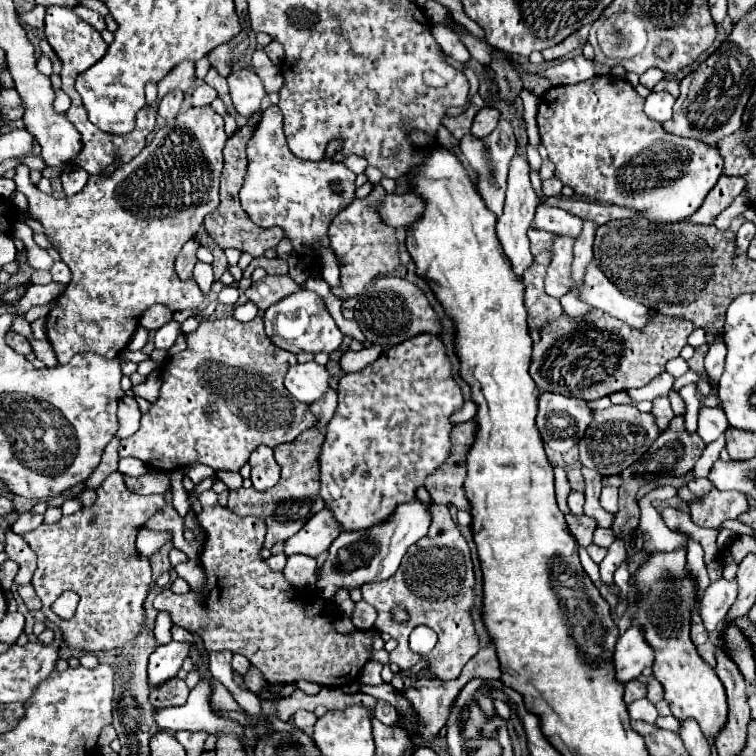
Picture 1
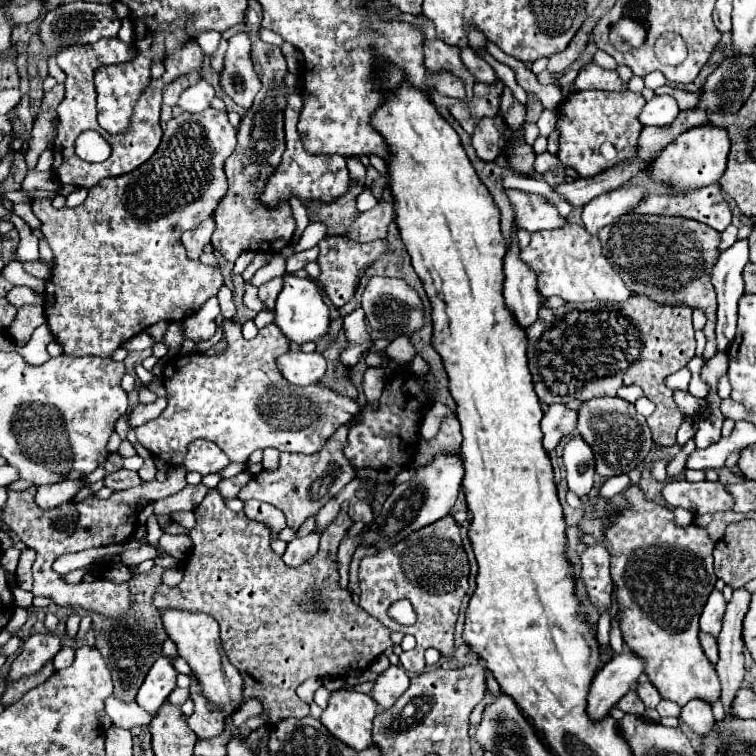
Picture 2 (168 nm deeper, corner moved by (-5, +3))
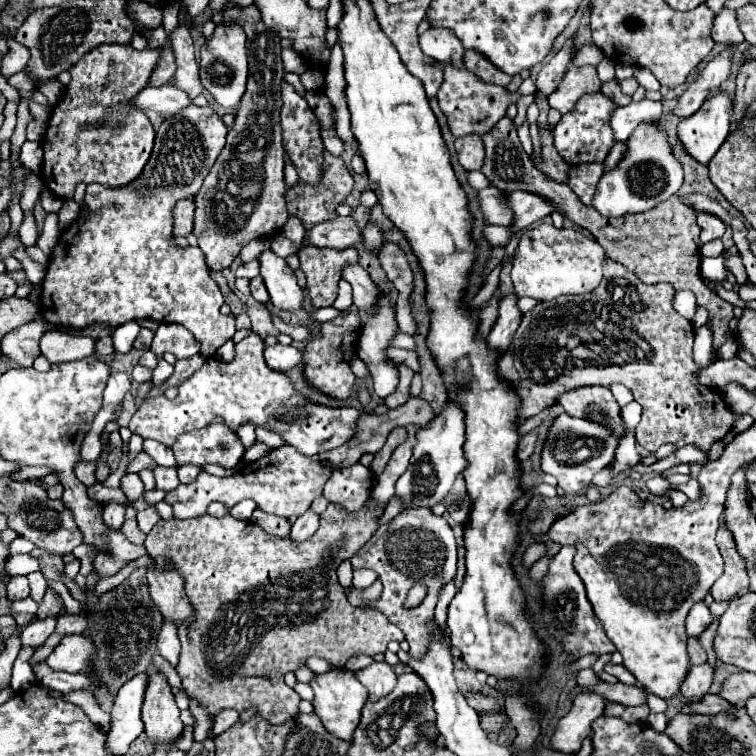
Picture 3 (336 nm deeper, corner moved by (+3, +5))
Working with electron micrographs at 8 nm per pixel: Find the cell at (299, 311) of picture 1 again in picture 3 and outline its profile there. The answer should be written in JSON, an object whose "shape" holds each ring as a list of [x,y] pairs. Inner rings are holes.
{"shape":[[[270,249],[260,255],[260,275],[276,309],[294,313],[304,307],[304,289],[298,285],[294,271]]]}

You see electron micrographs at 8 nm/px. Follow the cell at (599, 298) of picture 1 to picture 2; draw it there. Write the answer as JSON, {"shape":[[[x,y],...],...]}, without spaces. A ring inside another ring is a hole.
{"shape":[[[566,223],[560,229],[532,233],[528,247],[520,249],[520,259],[536,273],[538,293],[542,297],[558,295],[564,301],[608,303],[622,303],[626,301],[626,297],[630,297],[630,291],[626,289],[624,281],[602,255],[602,243],[598,235],[588,233],[582,225]]]}

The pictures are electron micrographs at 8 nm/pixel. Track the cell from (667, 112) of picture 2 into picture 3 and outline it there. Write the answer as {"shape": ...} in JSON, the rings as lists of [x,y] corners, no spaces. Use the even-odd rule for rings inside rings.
{"shape":[[[642,99],[638,103],[630,103],[626,107],[618,107],[612,113],[610,125],[614,129],[614,137],[616,141],[624,141],[626,137],[630,137],[630,133],[646,123],[646,121],[660,121],[664,115],[664,105],[660,101],[650,101],[650,99]]]}

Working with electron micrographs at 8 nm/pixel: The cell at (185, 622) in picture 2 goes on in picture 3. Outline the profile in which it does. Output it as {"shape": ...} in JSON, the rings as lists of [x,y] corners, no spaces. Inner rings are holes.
{"shape":[[[154,567],[148,569],[148,593],[154,601],[154,607],[162,613],[164,619],[178,625],[192,625],[194,607],[190,605],[184,593],[184,581],[174,571],[154,573]]]}

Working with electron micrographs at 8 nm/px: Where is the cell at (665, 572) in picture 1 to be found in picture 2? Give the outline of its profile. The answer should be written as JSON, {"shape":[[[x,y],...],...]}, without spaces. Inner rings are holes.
{"shape":[[[628,485],[622,495],[628,505],[612,517],[608,527],[604,527],[606,539],[602,541],[602,545],[610,553],[610,575],[616,587],[620,631],[624,643],[634,655],[644,659],[644,675],[648,675],[648,681],[658,689],[664,699],[670,699],[680,707],[684,707],[686,701],[696,697],[714,703],[720,697],[720,681],[716,669],[700,647],[698,619],[716,583],[712,557],[716,541],[700,525],[678,527],[674,523],[674,513],[664,505],[644,499],[644,493],[638,485]]]}

